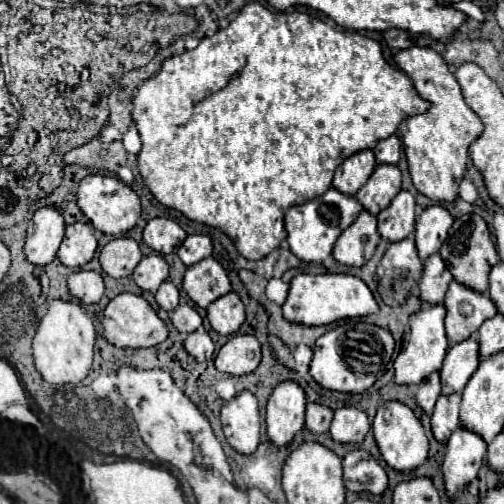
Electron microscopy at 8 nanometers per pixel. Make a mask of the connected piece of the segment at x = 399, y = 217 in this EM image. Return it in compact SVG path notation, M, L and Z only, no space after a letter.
M406 190L398 192L392 204L376 216L380 236L388 242L398 242L408 238L414 232L414 218L416 218L414 210L416 202L412 194Z

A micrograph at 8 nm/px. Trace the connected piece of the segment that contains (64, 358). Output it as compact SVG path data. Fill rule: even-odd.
M54 300L48 306L46 316L40 320L36 336L32 340L36 370L48 384L78 384L92 368L96 330L92 320L76 302Z

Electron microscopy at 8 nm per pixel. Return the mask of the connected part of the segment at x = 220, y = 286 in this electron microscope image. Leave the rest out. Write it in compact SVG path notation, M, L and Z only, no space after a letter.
M204 258L188 268L182 288L200 308L206 308L208 304L232 290L224 268L214 258Z

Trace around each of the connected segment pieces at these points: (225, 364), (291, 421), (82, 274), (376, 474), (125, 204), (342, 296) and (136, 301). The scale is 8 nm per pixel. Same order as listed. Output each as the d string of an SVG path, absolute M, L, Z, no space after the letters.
M232 336L216 356L216 370L232 376L250 374L260 364L260 344L254 336Z
M282 382L274 388L266 406L266 434L272 446L284 448L304 428L306 396L296 382Z
M78 270L68 276L66 280L68 292L76 296L82 304L96 304L104 294L102 276L92 270Z
M352 450L344 456L344 484L352 492L370 492L382 494L388 488L386 470L366 452L366 450Z
M86 176L80 182L76 200L84 216L92 222L92 226L104 234L120 236L132 230L140 218L140 200L136 192L130 186L126 186L122 180L112 178L112 176Z
M298 274L292 278L288 298L282 304L284 318L288 322L296 322L304 326L322 326L344 318L370 316L376 312L378 312L378 304L370 288L360 278L348 274L318 274L318 276Z
M118 294L116 298L112 298L104 310L102 326L104 326L104 338L118 348L148 348L164 342L168 336L166 324L156 316L150 304L142 296L134 294Z

